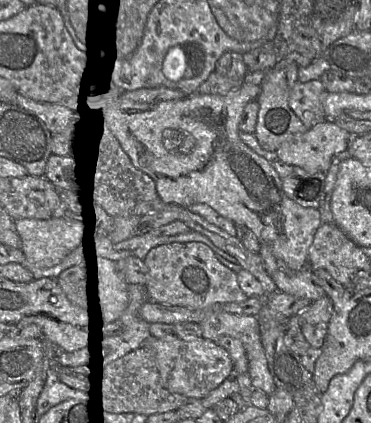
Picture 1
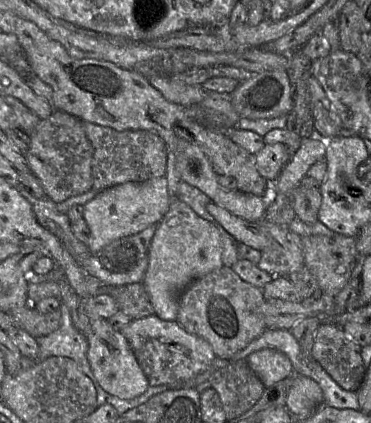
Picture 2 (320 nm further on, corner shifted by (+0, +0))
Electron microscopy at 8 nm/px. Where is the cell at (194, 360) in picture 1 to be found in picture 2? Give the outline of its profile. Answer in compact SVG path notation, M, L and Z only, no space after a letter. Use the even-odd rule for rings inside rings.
M156 315L132 319L120 333L129 343L149 386L167 386L169 389L187 386L216 357L210 344L203 338L188 333L176 321L162 320Z

